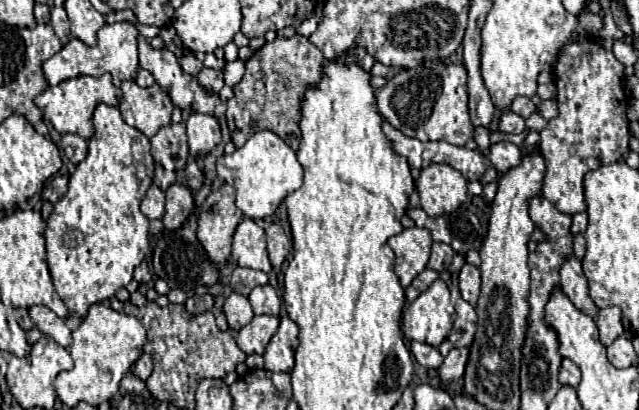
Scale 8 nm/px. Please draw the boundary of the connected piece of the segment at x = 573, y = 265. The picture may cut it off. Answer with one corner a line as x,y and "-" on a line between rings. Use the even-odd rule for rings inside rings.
572,254
568,256
562,266
560,266
560,286
566,292
566,296
584,312
588,312
590,316
596,316
596,306
592,304
590,296
588,296
588,282
584,278
582,272
582,264
580,260

